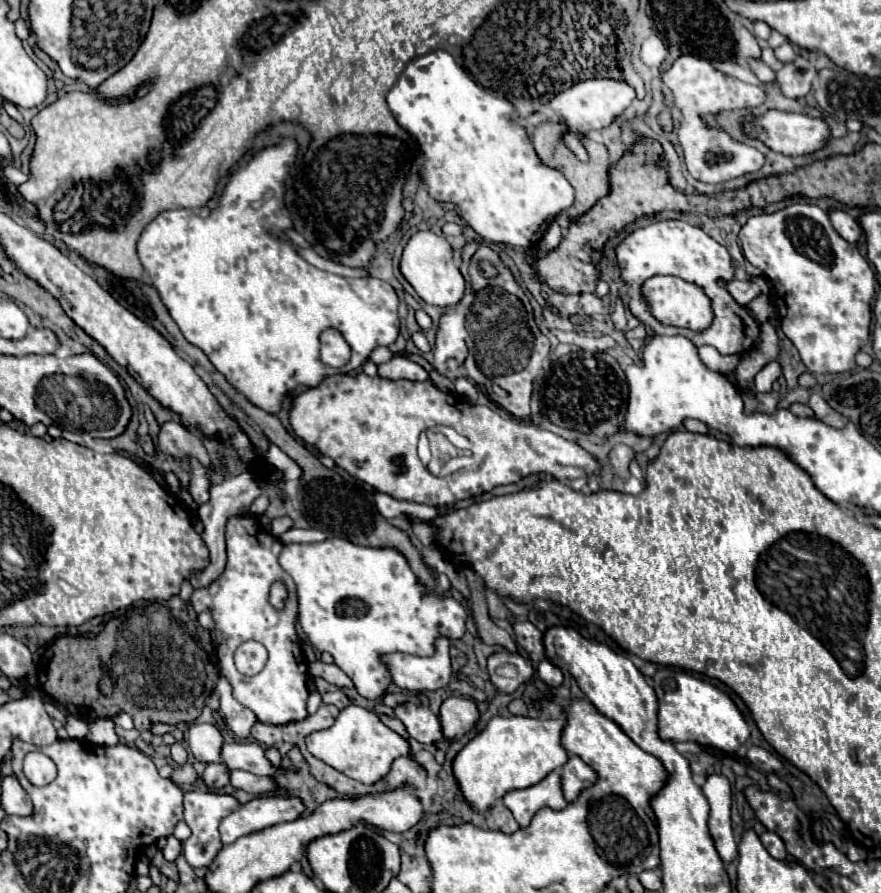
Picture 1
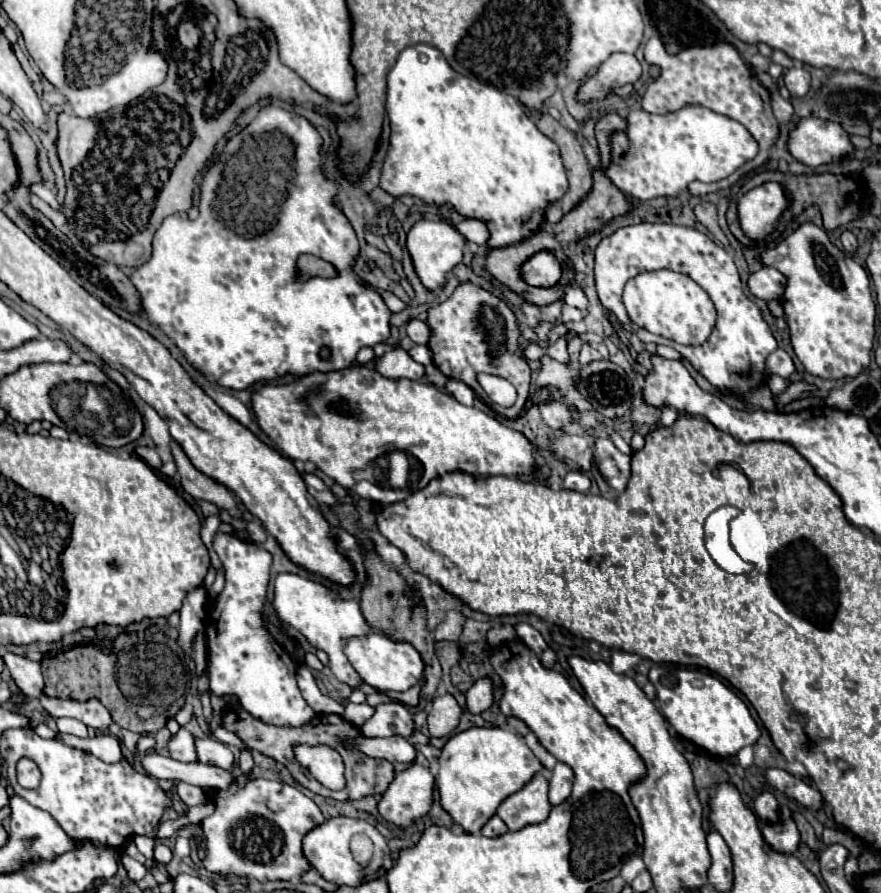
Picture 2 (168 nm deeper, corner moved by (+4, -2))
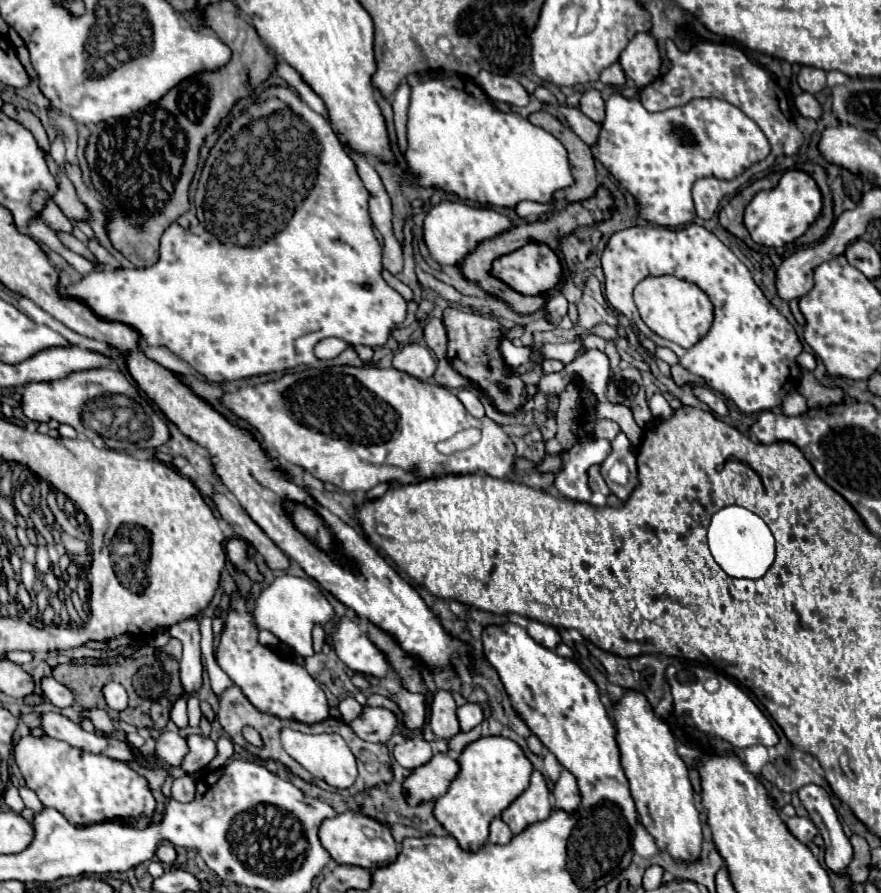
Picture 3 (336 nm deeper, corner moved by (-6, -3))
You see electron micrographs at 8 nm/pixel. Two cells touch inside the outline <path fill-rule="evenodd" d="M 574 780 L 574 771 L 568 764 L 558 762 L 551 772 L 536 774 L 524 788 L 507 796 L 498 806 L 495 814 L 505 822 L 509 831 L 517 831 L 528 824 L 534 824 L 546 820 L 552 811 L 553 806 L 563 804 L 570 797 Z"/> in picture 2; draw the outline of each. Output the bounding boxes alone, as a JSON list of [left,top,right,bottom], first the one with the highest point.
[[548,762,574,806],[495,774,553,831]]

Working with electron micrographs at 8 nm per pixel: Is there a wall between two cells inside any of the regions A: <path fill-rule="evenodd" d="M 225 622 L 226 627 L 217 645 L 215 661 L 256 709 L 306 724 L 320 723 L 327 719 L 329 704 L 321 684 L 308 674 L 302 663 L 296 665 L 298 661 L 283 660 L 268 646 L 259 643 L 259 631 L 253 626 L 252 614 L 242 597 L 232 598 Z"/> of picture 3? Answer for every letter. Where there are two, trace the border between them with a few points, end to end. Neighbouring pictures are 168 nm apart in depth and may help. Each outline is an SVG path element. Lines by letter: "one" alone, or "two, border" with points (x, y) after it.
A: one

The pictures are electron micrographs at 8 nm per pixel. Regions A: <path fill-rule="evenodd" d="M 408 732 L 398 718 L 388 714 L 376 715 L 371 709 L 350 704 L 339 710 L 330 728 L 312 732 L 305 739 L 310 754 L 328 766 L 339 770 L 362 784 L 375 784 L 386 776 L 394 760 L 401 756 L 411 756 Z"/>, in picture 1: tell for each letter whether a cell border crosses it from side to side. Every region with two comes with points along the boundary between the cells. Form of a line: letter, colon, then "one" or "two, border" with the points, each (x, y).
A: two, border (379, 715), (379, 719), (385, 725), (407, 738)

